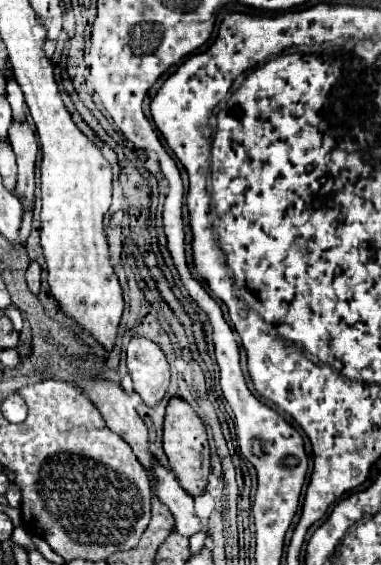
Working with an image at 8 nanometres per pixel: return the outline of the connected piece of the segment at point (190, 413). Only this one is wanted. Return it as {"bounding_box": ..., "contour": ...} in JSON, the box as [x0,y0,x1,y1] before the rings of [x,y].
{"bounding_box":[164,397,210,495],"contour":[[[172,397],[166,407],[164,453],[168,455],[172,471],[178,479],[178,483],[186,489],[186,493],[200,495],[208,483],[208,473],[210,473],[210,447],[208,447],[206,427],[202,423],[202,419],[196,415],[196,411],[190,407],[190,403],[186,403],[184,399],[178,399],[178,397]]]}

